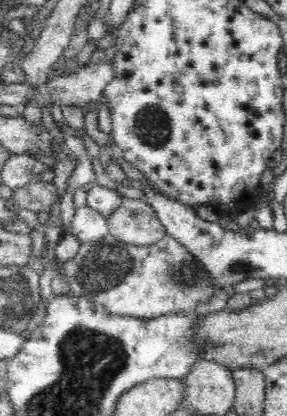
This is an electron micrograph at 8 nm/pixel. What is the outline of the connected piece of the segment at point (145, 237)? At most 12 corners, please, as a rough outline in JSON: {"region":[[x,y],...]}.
{"region":[[124,198],[109,233],[136,246],[167,234],[148,201]]}

